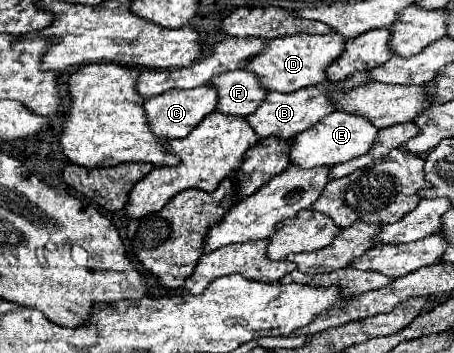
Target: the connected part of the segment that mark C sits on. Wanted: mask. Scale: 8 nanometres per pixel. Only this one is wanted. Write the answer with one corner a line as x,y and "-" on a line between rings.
195,87
195,89
171,89
167,93
163,93
161,97
151,97
143,103
143,109
147,111
147,123
151,125
153,133
157,133
159,139
171,141
171,139
181,139
187,137
191,133
191,129
215,109
215,89
211,87

